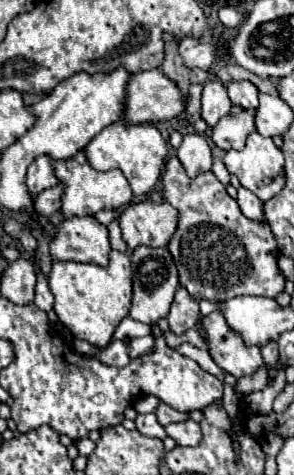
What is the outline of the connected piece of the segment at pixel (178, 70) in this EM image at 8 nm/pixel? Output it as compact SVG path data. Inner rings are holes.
M164 35L166 41L166 59L160 67L160 71L170 77L172 81L176 81L178 91L182 97L188 97L188 87L190 87L190 69L184 67L180 55L178 55L178 43L174 41L172 35Z

